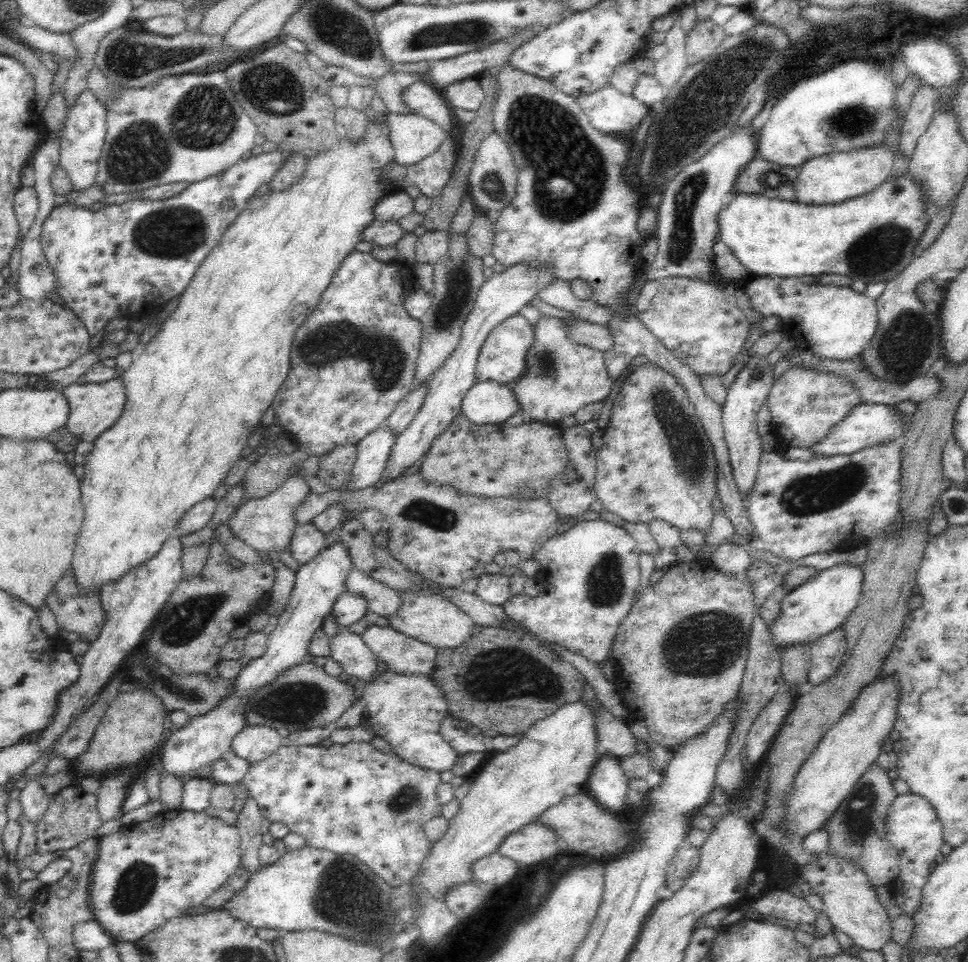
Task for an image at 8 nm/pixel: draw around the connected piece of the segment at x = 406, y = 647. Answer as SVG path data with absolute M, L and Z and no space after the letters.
M368 625L361 634L364 644L381 660L385 675L431 674L437 649L389 626Z

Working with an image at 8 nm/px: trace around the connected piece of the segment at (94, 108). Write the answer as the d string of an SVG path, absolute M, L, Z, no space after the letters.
M86 89L76 100L74 108L67 112L64 130L60 132L60 160L59 165L67 172L71 182L71 190L78 192L89 186L96 185L98 174L98 160L102 154L106 138L106 108Z

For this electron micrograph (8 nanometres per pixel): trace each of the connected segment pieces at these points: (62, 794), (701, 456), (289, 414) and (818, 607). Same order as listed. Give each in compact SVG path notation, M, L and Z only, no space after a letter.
M78 784L54 794L46 811L47 814L36 827L36 848L42 853L75 847L87 838L95 837L96 830L103 824L97 807L97 796L84 793Z
M647 363L629 376L629 379L623 384L623 388L618 392L614 400L611 417L604 432L602 432L602 446L596 451L595 500L599 500L602 503L603 510L620 516L622 520L630 524L649 525L652 520L663 520L679 532L693 530L700 534L708 534L710 528L712 528L712 520L716 516L716 511L714 511L712 504L714 504L714 498L718 496L719 488L717 486L719 478L718 460L716 460L715 456L714 445L710 443L706 429L704 429L700 417L696 414L696 407L688 398L688 393L684 390L684 387L680 386L680 383L671 374L668 374L659 366Z
M354 251L348 254L348 256L344 258L344 262L336 268L336 272L334 272L330 284L328 284L328 287L326 287L322 293L318 306L316 306L312 314L308 315L304 324L302 324L295 333L289 354L290 370L286 375L286 380L280 385L274 400L271 402L271 406L275 410L278 428L283 432L291 433L295 437L297 444L299 444L298 448L302 449L307 455L324 455L328 454L328 452L332 452L332 450L338 448L338 446L357 444L357 442L361 438L364 438L369 432L383 426L387 416L390 416L390 414L394 412L396 405L413 390L413 374L415 373L416 359L420 354L422 331L420 321L406 314L404 303L408 291L415 286L415 279L413 278L409 265L399 264L398 262L378 262L378 260L372 258L370 253Z
M839 562L818 571L810 580L787 593L781 600L780 618L769 624L770 631L782 650L792 643L810 643L840 627L854 610L862 592L864 571L856 562Z

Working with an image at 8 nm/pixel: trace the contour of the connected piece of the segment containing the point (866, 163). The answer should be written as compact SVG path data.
M886 144L874 146L874 148L850 150L850 152L830 152L818 158L812 158L798 167L797 201L817 206L852 201L854 198L876 190L880 184L888 181L894 162L894 153Z

